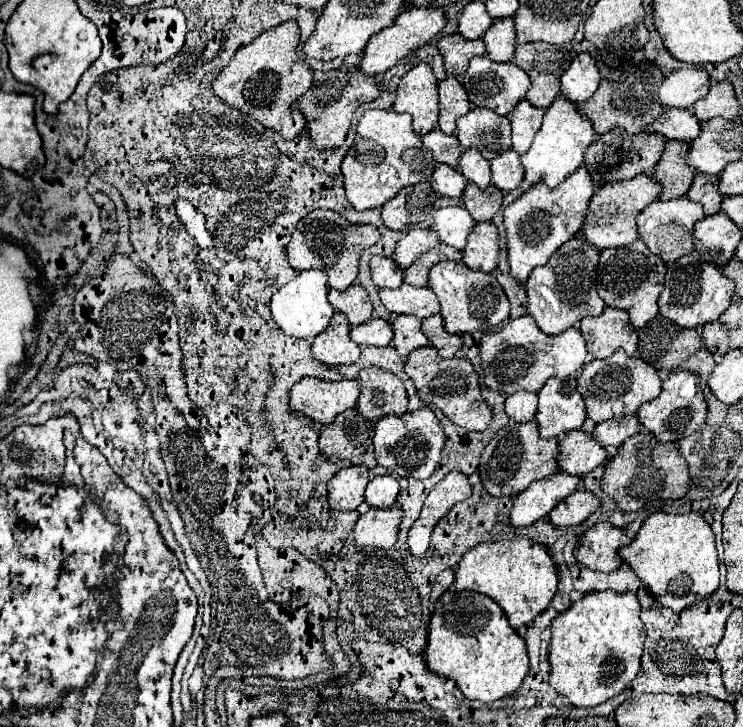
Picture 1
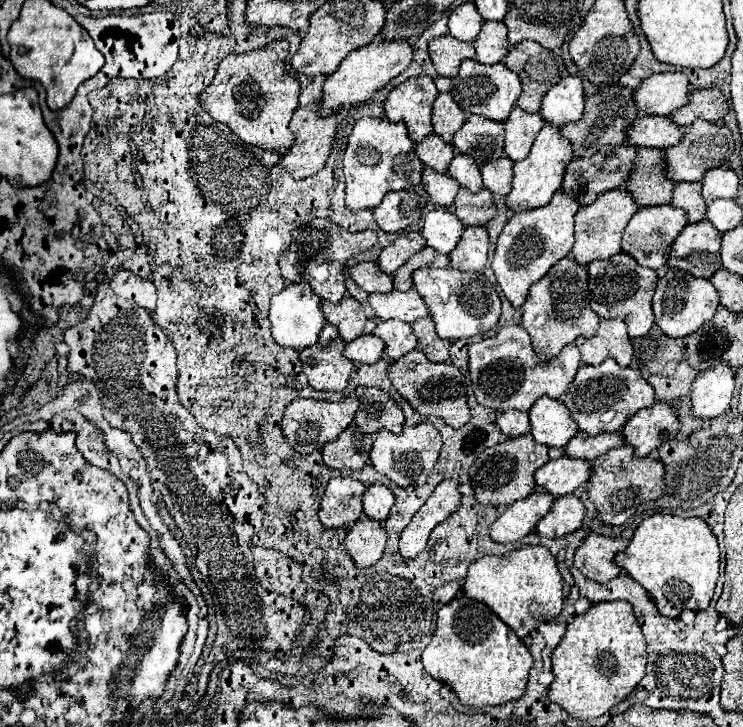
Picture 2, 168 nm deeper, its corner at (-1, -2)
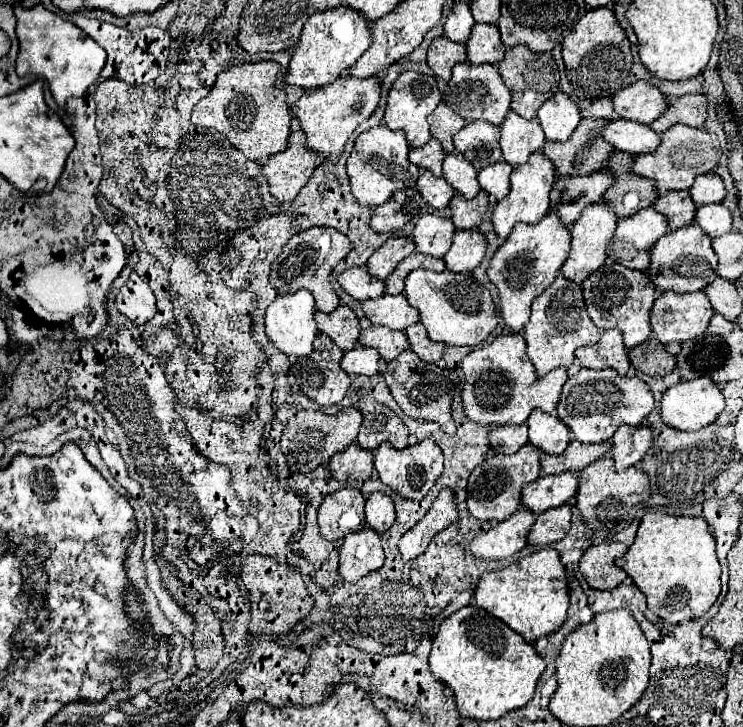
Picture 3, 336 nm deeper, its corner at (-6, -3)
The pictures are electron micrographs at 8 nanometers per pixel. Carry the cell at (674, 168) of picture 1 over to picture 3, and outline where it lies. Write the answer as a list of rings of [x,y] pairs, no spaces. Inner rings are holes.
[[[615,150],[607,162],[607,168],[611,168],[615,174],[615,184],[605,192],[603,200],[609,202],[619,218],[653,206],[659,196],[657,190],[653,190],[653,182],[649,182],[649,178],[637,178],[637,174],[629,174],[629,162],[633,162],[633,158],[633,154],[621,154]]]

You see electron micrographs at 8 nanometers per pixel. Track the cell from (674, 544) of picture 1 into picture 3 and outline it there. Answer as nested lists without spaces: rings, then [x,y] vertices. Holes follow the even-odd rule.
[[[645,514],[635,542],[629,546],[627,554],[617,560],[617,566],[623,568],[647,596],[647,606],[653,614],[663,618],[669,624],[681,620],[691,620],[703,616],[721,592],[721,564],[715,554],[715,538],[709,534],[707,522],[697,516],[669,516],[669,514]]]

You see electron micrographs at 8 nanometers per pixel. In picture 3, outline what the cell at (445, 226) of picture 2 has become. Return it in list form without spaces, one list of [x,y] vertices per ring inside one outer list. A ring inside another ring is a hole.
[[[423,214],[413,228],[415,246],[419,252],[443,258],[453,244],[455,226],[451,218],[441,218],[437,214]]]

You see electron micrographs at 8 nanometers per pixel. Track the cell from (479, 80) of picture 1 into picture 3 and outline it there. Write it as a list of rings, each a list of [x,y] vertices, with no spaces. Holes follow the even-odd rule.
[[[463,62],[463,64],[457,64],[453,68],[453,78],[449,80],[449,84],[445,88],[443,102],[453,112],[461,114],[461,118],[465,118],[467,122],[487,120],[487,122],[491,122],[495,126],[501,126],[501,122],[505,120],[505,116],[507,116],[507,112],[511,108],[511,92],[505,86],[497,66],[493,66],[493,64],[473,66],[471,62]]]

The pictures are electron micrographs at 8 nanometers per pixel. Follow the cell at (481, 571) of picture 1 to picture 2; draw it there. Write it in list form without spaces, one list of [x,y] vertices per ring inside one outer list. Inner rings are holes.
[[[522,547],[504,557],[488,555],[474,561],[464,579],[464,593],[488,605],[520,639],[540,623],[560,615],[564,605],[562,575],[556,567],[556,559],[546,547]]]

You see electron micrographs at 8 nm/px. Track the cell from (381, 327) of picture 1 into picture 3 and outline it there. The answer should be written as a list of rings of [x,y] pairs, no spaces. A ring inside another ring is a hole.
[[[357,344],[353,350],[345,352],[343,360],[341,360],[341,368],[347,374],[363,374],[363,376],[373,376],[379,372],[379,354],[377,350],[369,348],[369,346],[361,346]]]

